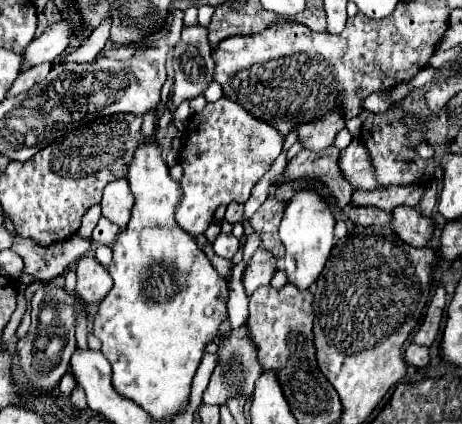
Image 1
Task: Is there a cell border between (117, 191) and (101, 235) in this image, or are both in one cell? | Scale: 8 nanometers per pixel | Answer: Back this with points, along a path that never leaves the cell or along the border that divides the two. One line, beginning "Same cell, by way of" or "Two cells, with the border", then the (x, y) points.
Two cells, with the border (101, 215), (104, 215), (110, 222), (114, 222), (114, 224), (117, 224), (121, 229)

